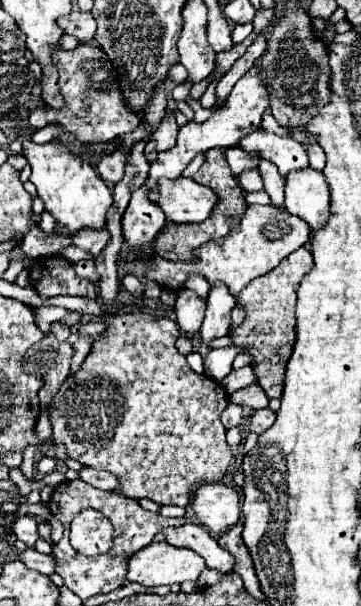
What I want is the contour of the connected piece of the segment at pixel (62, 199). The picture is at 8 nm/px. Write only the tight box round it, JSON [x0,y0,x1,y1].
[22,138,112,232]

